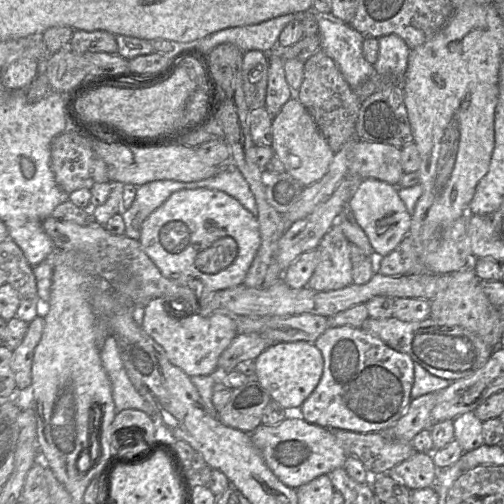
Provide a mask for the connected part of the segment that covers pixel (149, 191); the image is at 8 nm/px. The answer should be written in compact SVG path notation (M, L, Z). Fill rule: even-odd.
M176 180L152 181L139 186L132 206L121 212L125 235L139 240L144 221L174 192L182 189L187 189L187 183Z

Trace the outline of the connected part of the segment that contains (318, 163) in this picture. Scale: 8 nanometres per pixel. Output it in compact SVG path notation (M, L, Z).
M296 97L289 99L273 118L272 149L285 170L304 187L319 181L328 171L334 157L334 152L313 117Z

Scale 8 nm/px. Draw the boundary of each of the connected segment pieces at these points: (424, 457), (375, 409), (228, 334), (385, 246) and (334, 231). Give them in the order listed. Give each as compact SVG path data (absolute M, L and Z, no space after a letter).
M415 452L387 474L399 479L409 490L416 490L432 487L437 470L431 454Z
M329 327L314 342L324 359L323 374L315 390L301 406L303 419L327 429L343 429L357 433L380 432L392 427L408 408L414 382L414 362L406 353L388 346L362 327Z
M161 298L152 299L144 304L142 328L164 349L169 361L183 370L189 377L200 375L218 375L218 359L236 337L236 317L227 312L213 311L209 315L179 315L183 311L173 311L171 303L164 303Z
M363 179L356 185L348 205L359 226L366 233L377 258L392 252L408 233L412 215L398 194L397 186L377 179Z
M335 223L317 246L317 266L307 286L317 291L331 291L353 283L350 242Z

